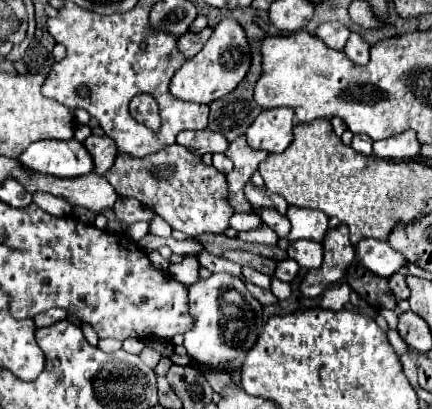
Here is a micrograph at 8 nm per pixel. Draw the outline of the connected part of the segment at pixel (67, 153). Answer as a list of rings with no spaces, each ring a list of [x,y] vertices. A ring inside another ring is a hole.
[[[41,140],[31,144],[18,161],[33,174],[49,174],[59,178],[75,178],[93,172],[93,160],[85,146],[77,140]]]

